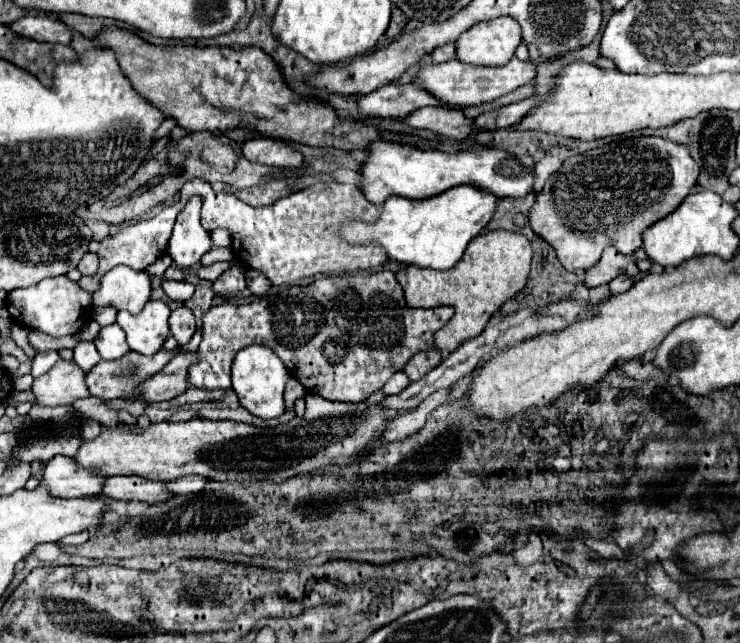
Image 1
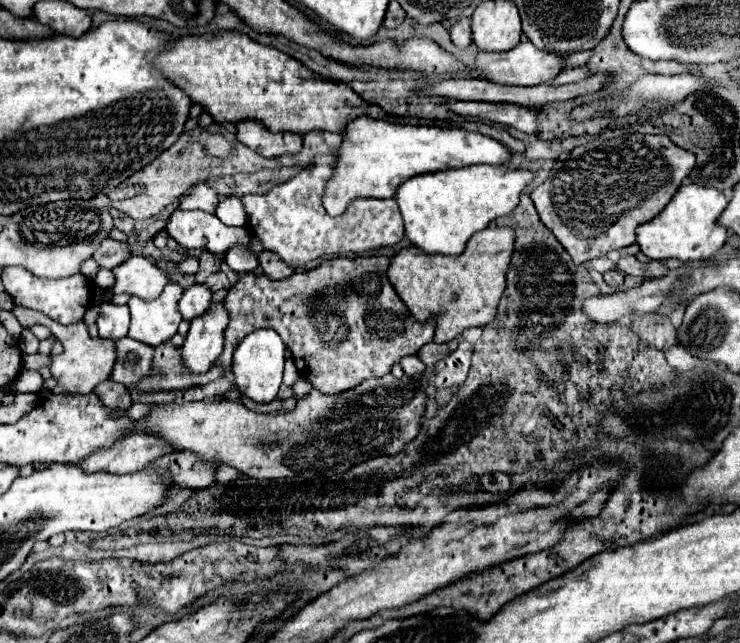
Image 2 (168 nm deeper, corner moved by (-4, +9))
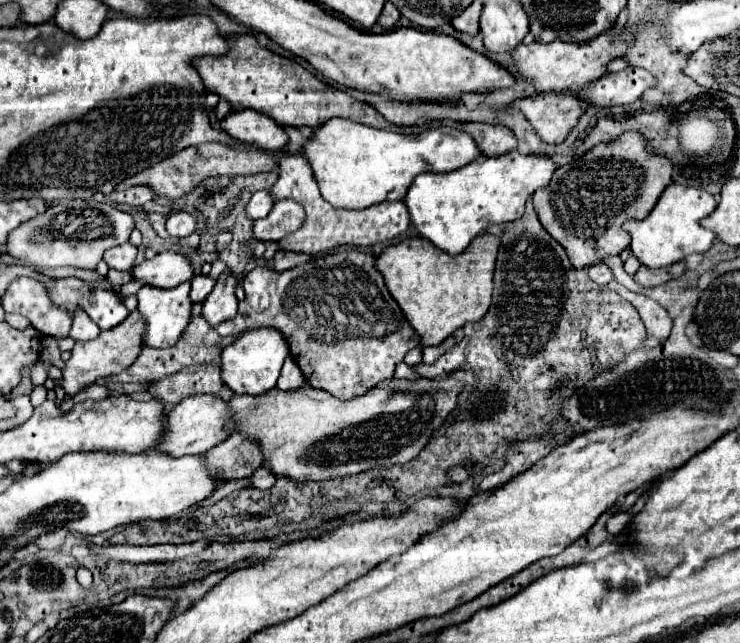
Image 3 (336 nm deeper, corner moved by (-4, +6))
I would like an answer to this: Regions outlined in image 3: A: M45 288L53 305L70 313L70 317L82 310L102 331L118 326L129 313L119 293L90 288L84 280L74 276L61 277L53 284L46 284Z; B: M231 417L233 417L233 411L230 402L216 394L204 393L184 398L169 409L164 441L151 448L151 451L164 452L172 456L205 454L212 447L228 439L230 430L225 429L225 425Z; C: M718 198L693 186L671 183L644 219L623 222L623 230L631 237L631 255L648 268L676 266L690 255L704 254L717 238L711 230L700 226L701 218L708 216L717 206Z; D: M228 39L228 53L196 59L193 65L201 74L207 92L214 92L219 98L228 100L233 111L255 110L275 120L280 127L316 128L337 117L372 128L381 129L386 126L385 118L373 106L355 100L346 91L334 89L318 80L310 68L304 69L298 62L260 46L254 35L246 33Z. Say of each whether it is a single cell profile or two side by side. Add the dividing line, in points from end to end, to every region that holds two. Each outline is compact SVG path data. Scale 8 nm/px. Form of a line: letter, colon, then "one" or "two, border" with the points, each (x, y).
A: one
B: one
C: one
D: one

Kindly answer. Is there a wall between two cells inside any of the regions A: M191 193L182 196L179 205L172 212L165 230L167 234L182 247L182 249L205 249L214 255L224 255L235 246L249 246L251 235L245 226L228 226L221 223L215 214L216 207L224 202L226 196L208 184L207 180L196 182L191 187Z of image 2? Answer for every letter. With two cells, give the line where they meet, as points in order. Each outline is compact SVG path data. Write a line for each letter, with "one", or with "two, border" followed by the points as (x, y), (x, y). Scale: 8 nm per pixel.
A: two, border (178, 208), (200, 208), (214, 214)

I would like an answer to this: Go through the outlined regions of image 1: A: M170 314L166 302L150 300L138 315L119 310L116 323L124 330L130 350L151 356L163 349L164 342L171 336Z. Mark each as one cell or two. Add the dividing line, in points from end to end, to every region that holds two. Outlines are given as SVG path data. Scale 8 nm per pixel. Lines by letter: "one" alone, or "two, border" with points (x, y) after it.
A: one

